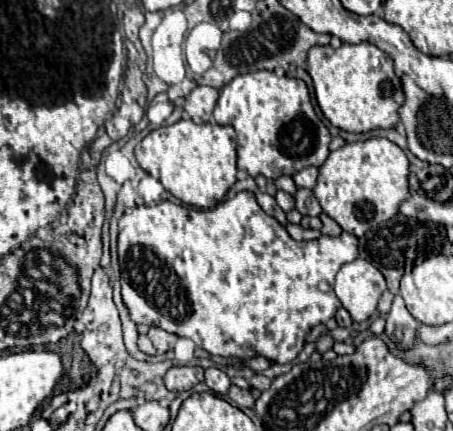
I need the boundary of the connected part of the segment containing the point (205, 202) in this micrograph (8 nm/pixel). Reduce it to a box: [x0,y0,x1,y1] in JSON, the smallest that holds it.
[149,120,237,210]

